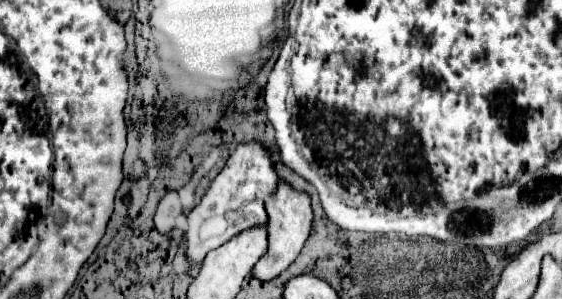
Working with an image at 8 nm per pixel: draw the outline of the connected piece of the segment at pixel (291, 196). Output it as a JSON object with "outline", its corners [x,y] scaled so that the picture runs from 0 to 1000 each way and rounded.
{"outline":[[[496,599],[493,632],[472,659],[472,706],[479,719],[475,773],[479,773],[479,833],[475,846],[450,886],[447,926],[461,940],[482,940],[493,920],[500,920],[532,853],[539,813],[546,806],[553,779],[557,746],[557,706],[553,706],[553,659],[543,639],[532,639],[518,625],[511,605]]]}

